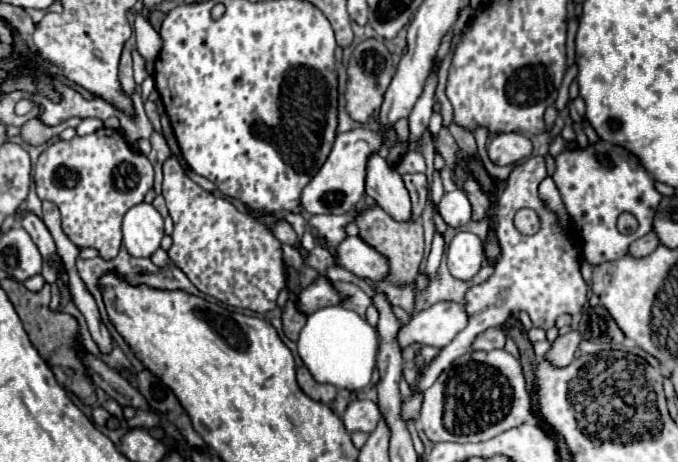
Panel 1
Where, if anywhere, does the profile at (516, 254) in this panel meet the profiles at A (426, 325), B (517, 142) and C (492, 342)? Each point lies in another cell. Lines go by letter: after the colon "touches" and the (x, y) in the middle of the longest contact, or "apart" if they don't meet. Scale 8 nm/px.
A: touches (462, 329)
B: touches (523, 159)
C: touches (485, 330)

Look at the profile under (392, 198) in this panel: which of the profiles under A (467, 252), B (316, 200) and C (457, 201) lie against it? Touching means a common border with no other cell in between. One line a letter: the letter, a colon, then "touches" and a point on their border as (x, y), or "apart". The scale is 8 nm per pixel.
A: apart
B: touches (365, 171)
C: apart

